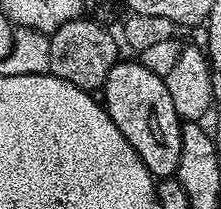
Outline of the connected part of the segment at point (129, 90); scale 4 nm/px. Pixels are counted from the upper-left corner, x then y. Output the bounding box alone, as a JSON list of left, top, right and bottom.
[104,61,182,177]

